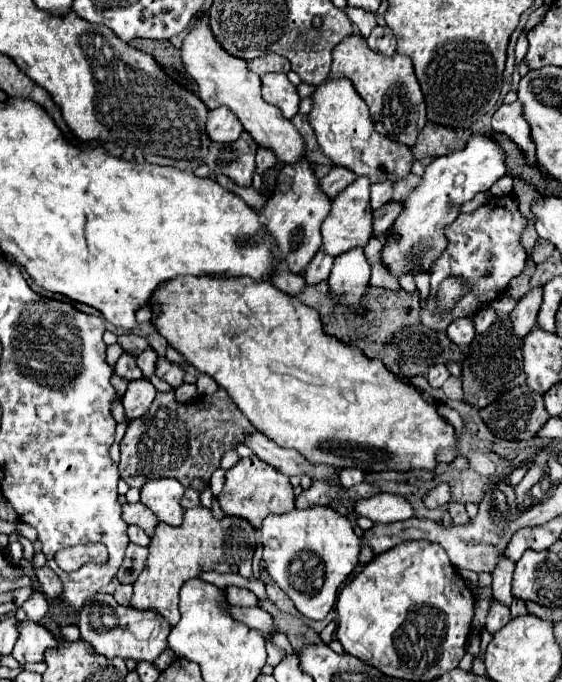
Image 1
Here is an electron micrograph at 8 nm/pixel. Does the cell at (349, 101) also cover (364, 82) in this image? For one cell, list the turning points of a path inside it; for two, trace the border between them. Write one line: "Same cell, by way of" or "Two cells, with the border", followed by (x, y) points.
Two cells, with the border (329, 76), (335, 78), (348, 77), (348, 79), (352, 80), (358, 95), (364, 99), (369, 107), (374, 129), (389, 139)

